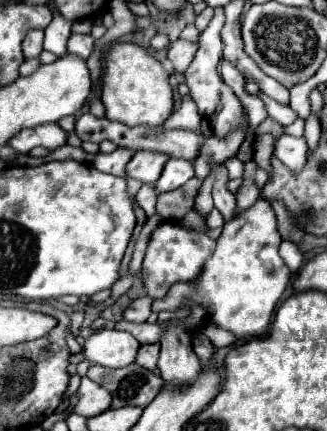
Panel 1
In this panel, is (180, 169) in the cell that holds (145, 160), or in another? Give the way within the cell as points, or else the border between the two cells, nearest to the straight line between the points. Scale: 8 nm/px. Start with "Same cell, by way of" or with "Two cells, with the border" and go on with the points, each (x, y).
Two cells, with the border (154, 185), (159, 181), (163, 168), (165, 167), (165, 164), (170, 160), (170, 158)

